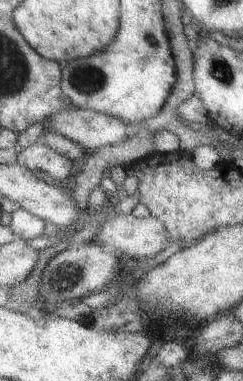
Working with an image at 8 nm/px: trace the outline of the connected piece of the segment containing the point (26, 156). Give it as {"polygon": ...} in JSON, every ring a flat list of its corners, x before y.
{"polygon":[[42,140,27,149,18,149,17,162,30,170,41,170,57,181,66,180,72,174,72,161]]}

